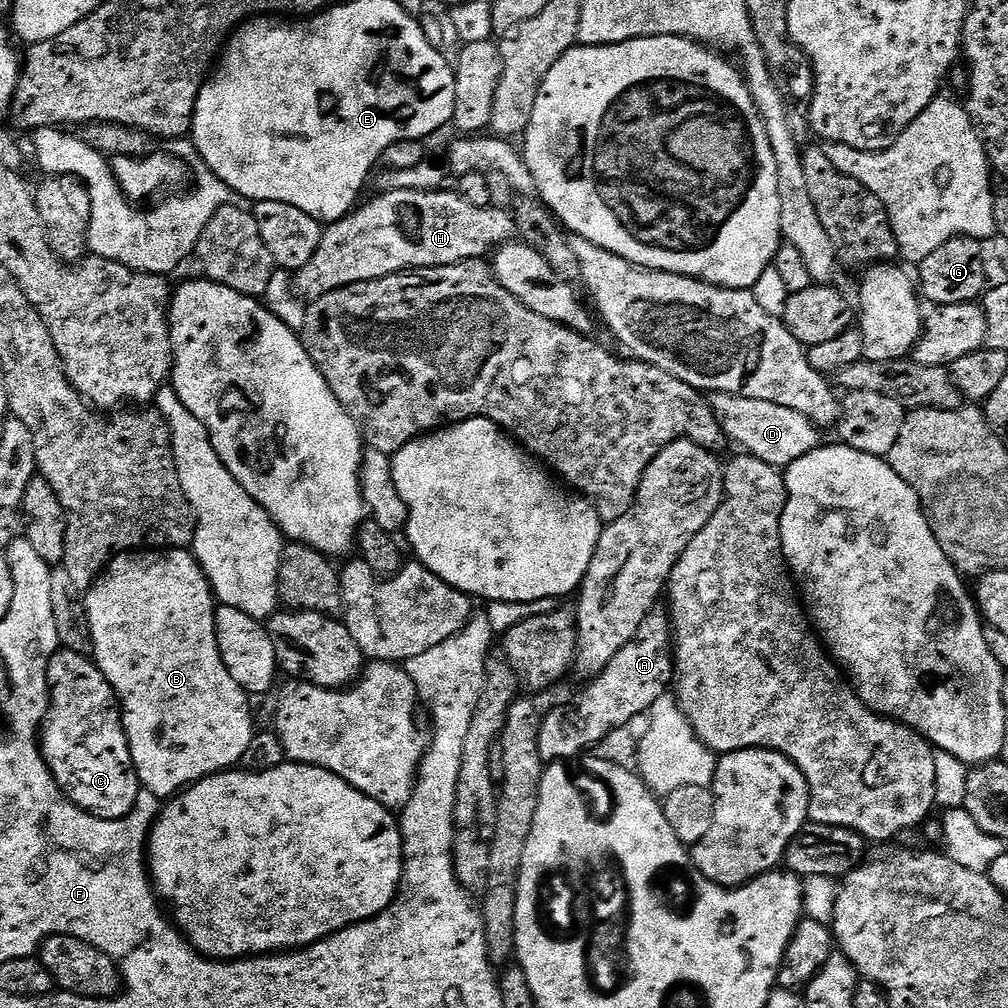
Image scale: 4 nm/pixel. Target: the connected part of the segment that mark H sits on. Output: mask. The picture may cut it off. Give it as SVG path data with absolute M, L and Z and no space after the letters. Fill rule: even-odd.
M384 190L379 193L381 196L369 204L361 203L341 220L327 225L318 250L314 250L314 258L310 258L306 266L295 269L294 283L297 292L305 301L311 302L339 288L386 278L410 268L437 268L460 264L463 260L478 260L495 253L503 244L517 239L515 218L509 209L470 206L470 202L466 202L459 191L448 191Z

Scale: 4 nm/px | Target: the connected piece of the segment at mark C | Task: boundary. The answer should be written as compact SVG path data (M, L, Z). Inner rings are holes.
M57 650L50 658L48 690L50 703L48 719L42 729L42 751L45 762L52 770L52 777L56 779L56 785L72 803L90 814L101 816L103 820L120 820L130 814L132 807L138 802L142 785L132 764L128 735L124 729L116 692L96 665L95 659L83 652Z

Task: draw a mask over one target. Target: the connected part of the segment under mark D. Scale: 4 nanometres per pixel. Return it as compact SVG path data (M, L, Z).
M725 392L715 393L710 403L725 437L740 447L737 449L775 468L787 469L788 465L798 462L798 458L821 447L821 429L817 428L814 422L810 422L810 418L798 414L798 410L778 406L774 402L758 402L758 398L742 398Z

